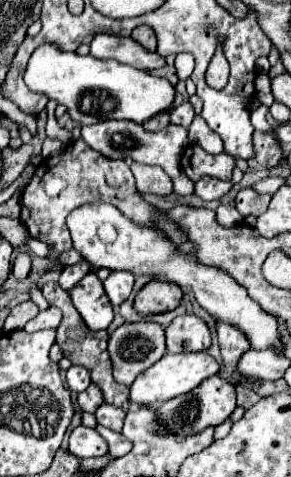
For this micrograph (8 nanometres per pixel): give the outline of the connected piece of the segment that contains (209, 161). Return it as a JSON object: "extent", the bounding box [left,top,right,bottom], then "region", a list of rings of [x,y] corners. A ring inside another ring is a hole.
{"extent":[182,144,236,182],"region":[[[192,144],[186,148],[182,156],[182,170],[192,182],[198,182],[198,178],[212,176],[218,180],[230,180],[232,170],[236,168],[236,160],[228,154],[208,154],[198,144]]]}

